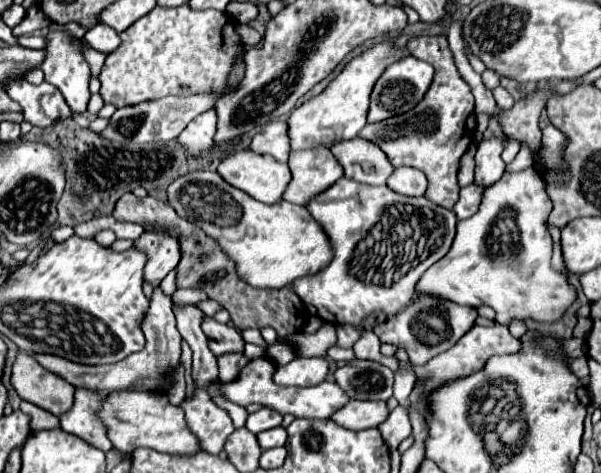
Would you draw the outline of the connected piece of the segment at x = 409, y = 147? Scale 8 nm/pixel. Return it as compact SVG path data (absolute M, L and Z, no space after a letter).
M446 35L414 37L408 41L406 49L410 55L434 67L434 81L430 89L426 91L424 99L414 109L410 109L408 113L384 119L380 123L368 123L360 131L360 137L376 143L386 153L386 157L390 159L394 167L408 165L408 167L422 169L422 173L428 179L428 189L424 197L444 209L454 209L458 201L458 193L460 193L460 187L456 183L458 161L466 153L476 133L474 97L468 83L460 77L454 65L454 57L452 57L452 51L448 49Z

